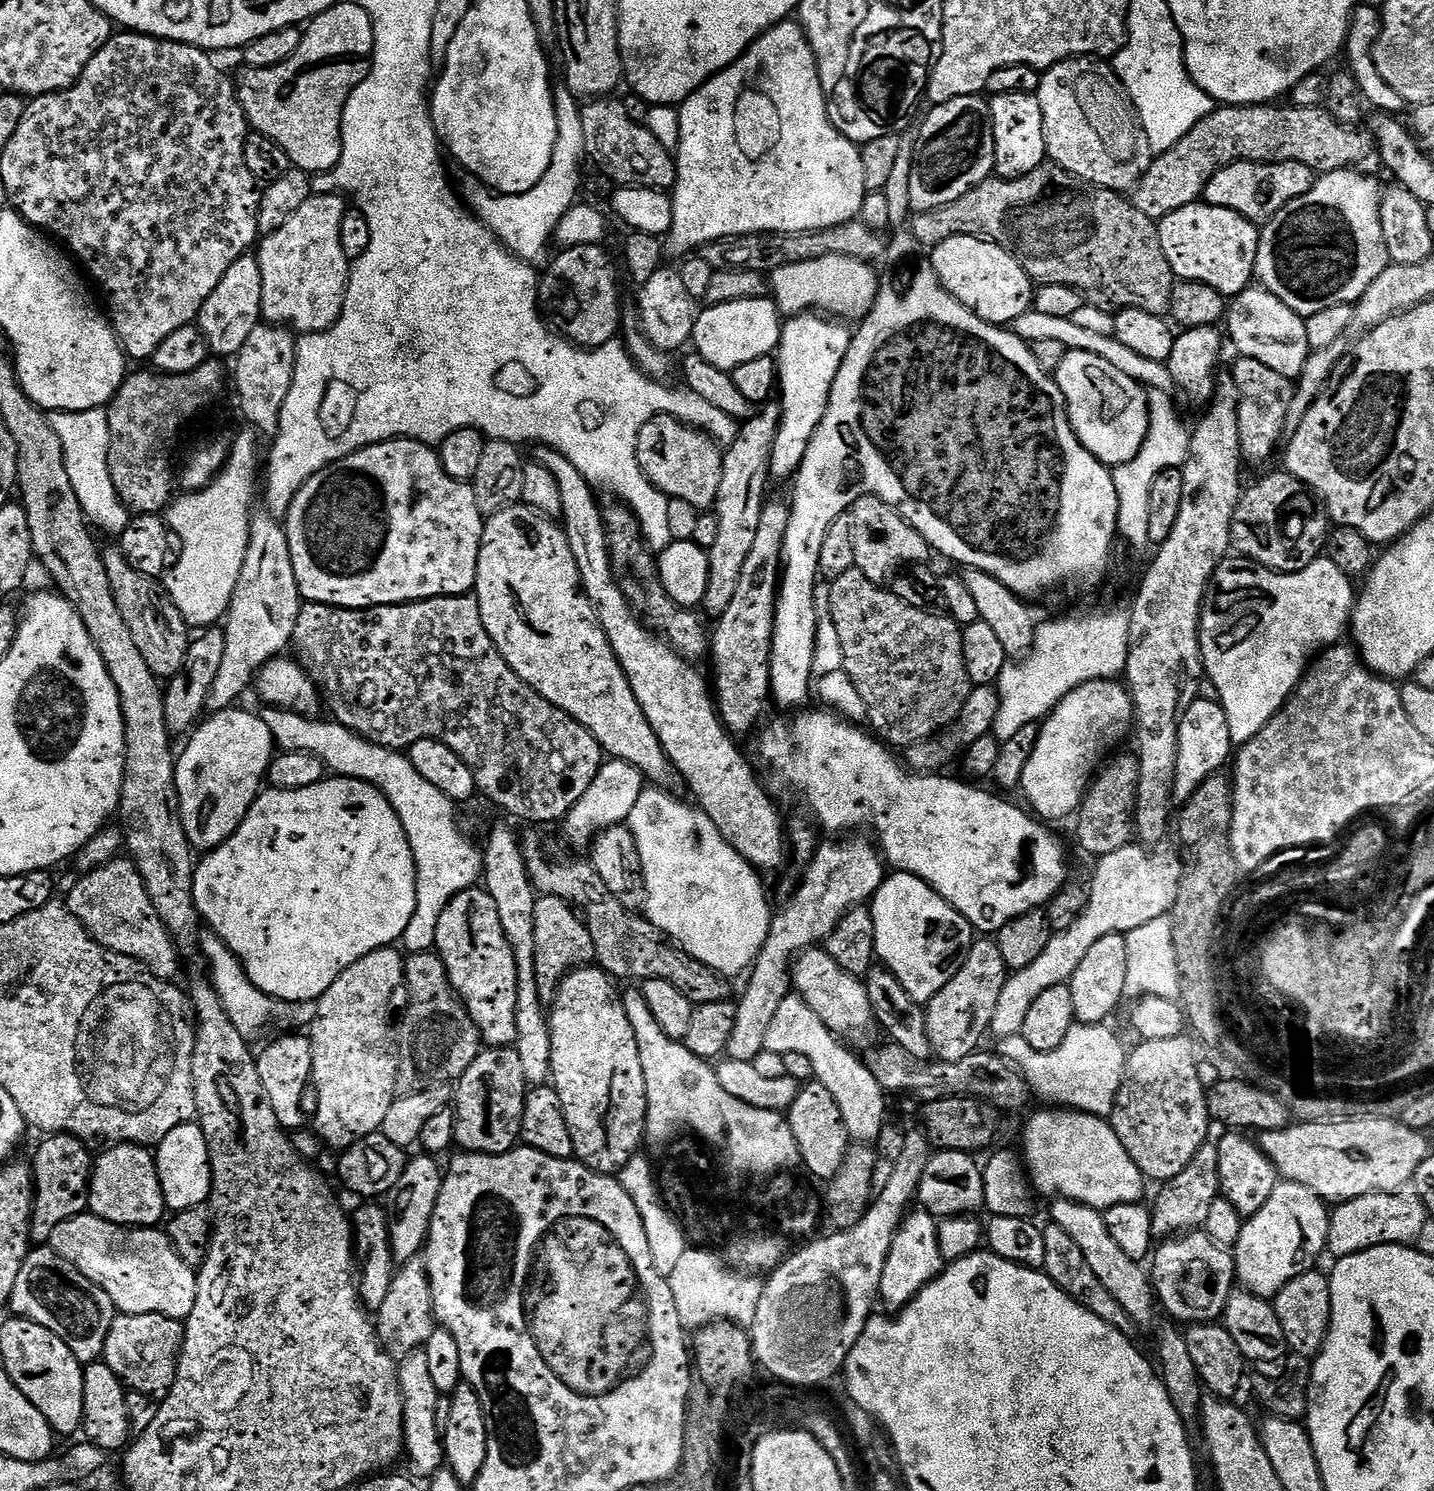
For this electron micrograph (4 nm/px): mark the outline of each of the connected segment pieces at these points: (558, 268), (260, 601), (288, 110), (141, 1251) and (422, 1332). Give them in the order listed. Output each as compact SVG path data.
M599 244L574 246L557 251L549 266L538 280L538 307L547 323L565 340L589 350L613 343L620 328L620 280L612 265L612 256L607 247Z
M253 511L248 527L248 545L238 574L238 586L234 586L234 598L222 624L226 650L206 705L212 714L233 707L251 684L253 687L260 669L269 660L277 659L284 647L287 649L291 645L294 622L298 622L302 601L294 578L294 562L290 562L290 546L283 523L269 512Z
M338 2L330 10L314 17L303 29L303 33L304 37L298 50L294 50L294 54L290 54L286 62L273 68L245 67L240 80L235 81L236 96L240 100L244 116L255 131L278 142L278 146L286 150L293 166L309 174L319 174L332 171L332 167L340 161L342 114L352 91L372 71L374 30L370 22L370 14L362 10L359 2L352 4Z
M85 1214L70 1218L62 1222L62 1226L57 1226L54 1234L50 1234L48 1244L51 1251L55 1252L60 1259L70 1262L83 1276L90 1278L90 1282L99 1284L102 1290L106 1290L106 1294L110 1294L114 1302L117 1313L125 1316L158 1314L183 1322L194 1310L197 1269L182 1262L180 1255L172 1249L167 1231L159 1227L126 1228L122 1224L106 1222L97 1216Z
M423 1255L410 1258L397 1267L396 1277L390 1282L390 1294L386 1294L382 1306L375 1309L374 1323L381 1344L386 1346L388 1355L393 1358L404 1356L416 1348L424 1348L431 1341L438 1330L438 1321L434 1310L432 1283Z

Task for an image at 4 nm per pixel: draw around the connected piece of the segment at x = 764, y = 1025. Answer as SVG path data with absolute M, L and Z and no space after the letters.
M840 838L837 839L840 840L837 844L821 843L811 860L807 861L805 868L808 869L804 872L804 881L801 882L800 889L789 898L788 905L781 912L779 909L773 915L766 942L747 977L749 980L748 985L744 988L744 997L736 1004L734 1032L730 1034L727 1059L738 1062L751 1061L759 1052L765 1051L766 1030L770 1030L770 1021L774 1019L778 1006L782 1006L784 999L793 991L792 965L796 957L802 952L807 952L809 948L823 945L827 941L828 935L838 926L838 922L842 922L844 915L854 908L867 905L882 886L886 875L886 864L877 845L875 843L867 844L864 840L852 839L856 838Z

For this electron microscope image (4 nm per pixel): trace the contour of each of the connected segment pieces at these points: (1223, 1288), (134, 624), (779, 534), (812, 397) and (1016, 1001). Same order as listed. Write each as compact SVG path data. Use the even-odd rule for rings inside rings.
M1202 1230L1177 1234L1161 1244L1150 1260L1150 1279L1159 1307L1163 1311L1165 1308L1173 1321L1185 1320L1188 1326L1219 1321L1237 1283L1235 1255L1227 1248L1214 1246Z
M105 547L102 555L118 614L122 614L122 622L126 622L126 627L130 630L130 638L134 638L134 646L138 646L142 658L146 658L146 666L150 666L157 678L177 676L184 667L190 643L190 626L182 613L171 606L166 607L169 599L165 585L157 577L134 570L134 566L130 566L130 562L126 562L126 558L120 553L119 547Z
M769 499L758 522L754 550L742 566L738 590L730 598L730 606L716 623L710 636L710 657L714 681L714 703L720 720L733 737L741 738L760 720L764 707L770 704L772 690L772 631L776 617L776 597L784 562L784 543L790 526L791 507L780 500ZM716 679L716 684L715 680Z
M801 314L783 321L780 347L774 356L780 406L780 430L772 451L771 475L775 479L789 479L799 472L802 458L806 458L806 450L826 414L834 378L850 350L853 335L847 323L820 314Z
M1129 846L1114 854L1101 856L1095 861L1096 873L1092 876L1092 888L1090 884L1087 889L1088 901L1082 914L1066 931L1056 932L1053 935L1051 942L1046 946L1046 950L1042 950L1042 954L1038 954L1037 961L1030 962L1030 966L1026 966L1022 970L1012 972L1002 986L1002 994L998 994L998 1002L994 1006L994 1014L990 1021L990 1032L993 1032L994 1037L1001 1038L1021 1033L1026 1014L1029 1013L1034 1000L1044 990L1048 990L1052 986L1068 984L1072 979L1074 970L1078 970L1078 962L1082 962L1082 958L1086 958L1090 946L1094 946L1094 942L1098 942L1098 938L1115 932L1130 933L1140 926L1145 926L1148 922L1153 922L1154 919L1162 919L1171 913L1174 902L1178 898L1180 884L1184 880L1183 859L1177 853L1175 856L1172 852L1156 852L1160 850L1149 850L1144 846L1139 847Z

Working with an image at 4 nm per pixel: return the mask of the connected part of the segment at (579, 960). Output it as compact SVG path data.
M540 896L534 906L534 966L540 997L545 1002L556 998L556 990L569 972L591 965L596 959L594 938L584 925L581 913L567 900L557 896Z

